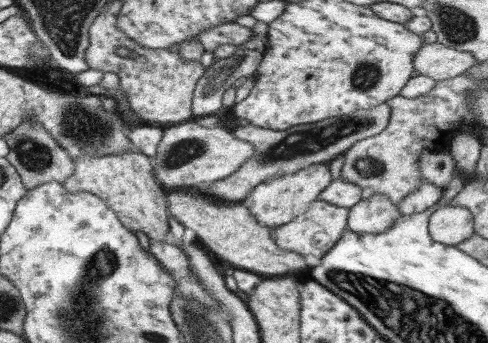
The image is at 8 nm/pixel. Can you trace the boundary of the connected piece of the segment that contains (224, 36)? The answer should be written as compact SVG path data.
M232 21L203 29L197 39L201 42L204 51L212 54L219 45L239 46L250 36L250 28L240 26Z

